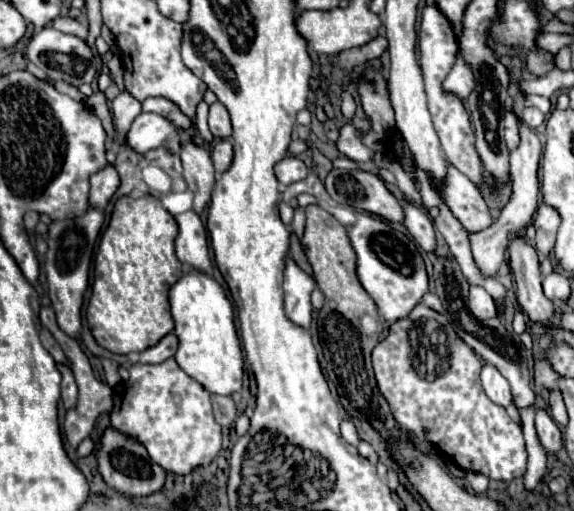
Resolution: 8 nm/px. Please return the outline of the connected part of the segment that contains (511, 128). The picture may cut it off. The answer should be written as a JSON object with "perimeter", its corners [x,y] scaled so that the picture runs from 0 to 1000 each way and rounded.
{"perimeter":[[[894,219],[880,223],[880,278],[887,294],[897,294],[904,282],[904,250],[901,250],[901,227]]]}

